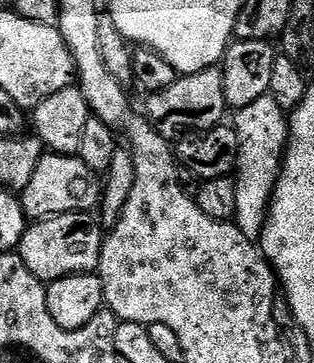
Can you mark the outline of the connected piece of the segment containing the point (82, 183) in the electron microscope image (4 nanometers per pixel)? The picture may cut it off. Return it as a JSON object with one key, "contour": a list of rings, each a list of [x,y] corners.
{"contour":[[[48,152],[41,156],[38,170],[34,170],[30,183],[19,193],[20,205],[25,217],[32,222],[71,212],[91,213],[101,201],[101,189],[101,177],[92,172],[79,156]]]}

